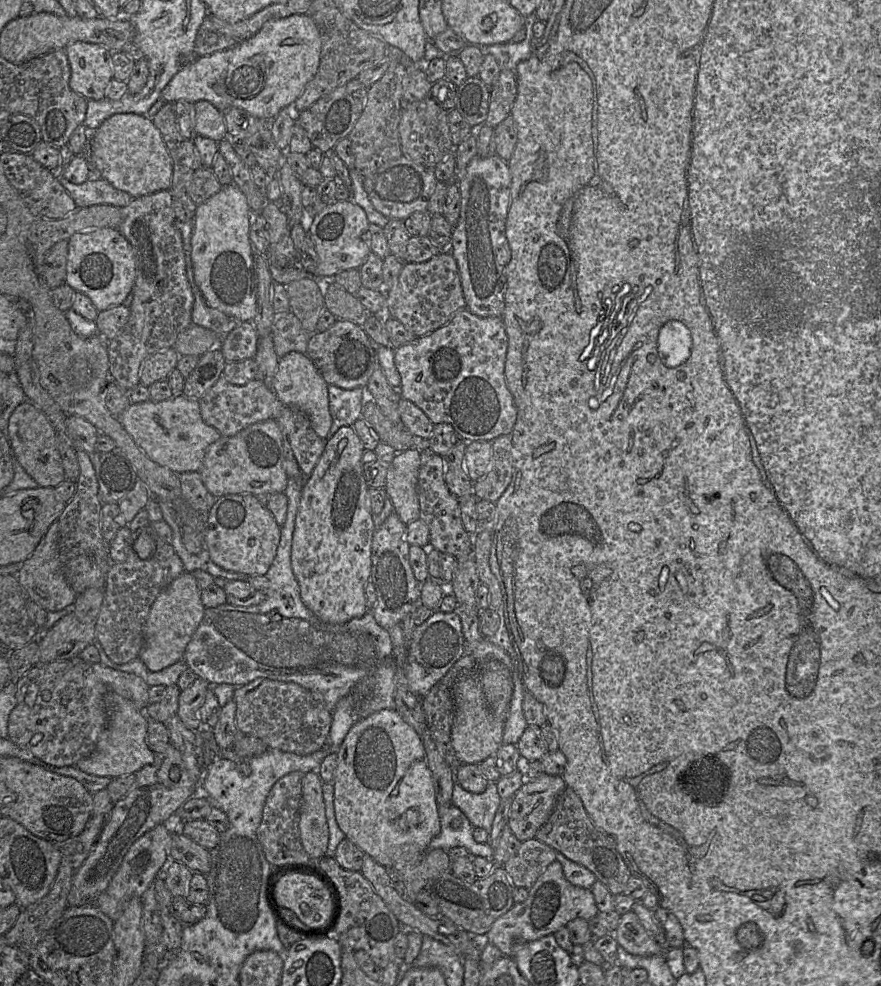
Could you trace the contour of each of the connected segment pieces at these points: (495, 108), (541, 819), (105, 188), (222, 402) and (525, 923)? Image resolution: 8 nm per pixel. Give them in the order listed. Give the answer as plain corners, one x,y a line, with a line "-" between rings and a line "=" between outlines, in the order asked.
501,70
490,90
489,110
484,124
495,128
510,115
512,106
516,100
516,72
=
544,775
524,782
513,796
508,820
509,828
521,843
535,838
566,787
562,776
=
61,169
53,172
73,198
77,208
100,204
124,208
134,199
127,192
114,188
104,179
87,180
82,184
73,184
61,175
=
221,375
217,382
199,399
203,421
214,427
221,436
233,436
245,428
269,419
277,420
284,404
273,389
255,379
245,385
234,385
=
554,861
539,876
529,890
528,898
500,916
487,933
488,942
499,948
505,956
514,957
527,943
552,935
568,922
583,918
587,921
598,915
598,908
590,889
571,884
564,876
563,867

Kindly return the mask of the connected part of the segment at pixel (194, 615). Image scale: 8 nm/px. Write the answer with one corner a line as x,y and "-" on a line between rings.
184,571
153,602
145,623
144,646
139,655
151,671
160,671
183,659
187,644
203,619
201,589
191,572

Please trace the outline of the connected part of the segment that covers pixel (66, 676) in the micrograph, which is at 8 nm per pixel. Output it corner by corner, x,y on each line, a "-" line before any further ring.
77,657
38,663
16,681
17,704
9,714
7,738
49,765
74,766
95,750
106,726
106,694
115,692
145,713
149,687
140,676

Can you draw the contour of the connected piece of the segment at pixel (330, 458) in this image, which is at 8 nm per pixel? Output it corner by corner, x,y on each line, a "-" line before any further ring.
353,426
340,427
327,439
323,454
301,490
292,538
291,566
299,584
301,600
326,623
344,624
362,617
368,611
365,586
371,575
371,547
376,528
369,507
369,487
364,477
364,452
363,443

